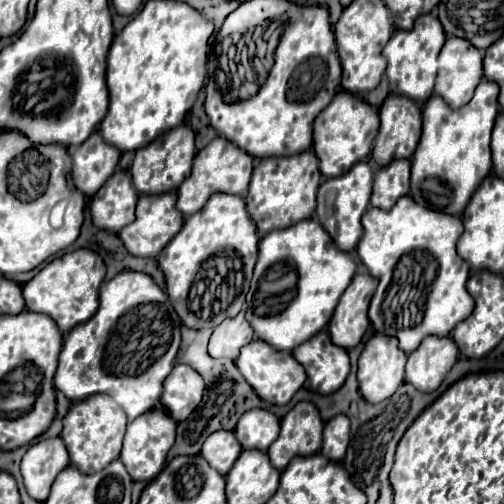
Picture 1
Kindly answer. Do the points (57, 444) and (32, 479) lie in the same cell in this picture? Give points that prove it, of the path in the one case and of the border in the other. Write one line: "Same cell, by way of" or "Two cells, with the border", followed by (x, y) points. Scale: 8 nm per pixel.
Same cell, by way of (49, 477)

